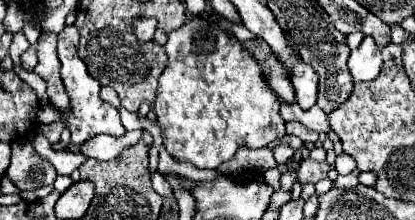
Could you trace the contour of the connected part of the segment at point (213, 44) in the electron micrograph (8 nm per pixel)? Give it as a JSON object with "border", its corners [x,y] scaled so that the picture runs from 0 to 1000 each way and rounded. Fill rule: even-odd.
{"border":[[[451,91],[436,127],[407,155],[398,227],[407,291],[383,345],[383,409],[369,500],[393,591],[393,664],[417,718],[455,736],[470,764],[528,764],[586,664],[634,673],[687,618],[687,545],[672,518],[667,436],[634,373],[624,291],[605,245],[595,245],[595,227],[586,227],[566,164],[552,164],[518,118],[518,91]]]}

